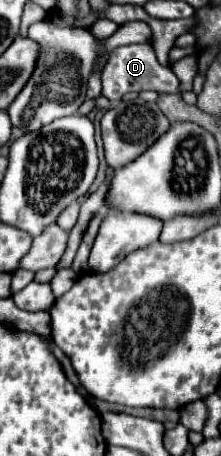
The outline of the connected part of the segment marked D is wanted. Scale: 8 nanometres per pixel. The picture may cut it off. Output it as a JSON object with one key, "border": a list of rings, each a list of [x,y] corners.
{"border":[[[129,44],[129,46],[119,46],[111,52],[111,58],[107,66],[103,68],[103,96],[111,102],[119,102],[123,94],[127,92],[141,92],[141,90],[155,90],[155,92],[171,92],[171,94],[181,94],[181,82],[179,78],[171,72],[171,68],[165,68],[157,62],[155,48],[153,44]]]}

